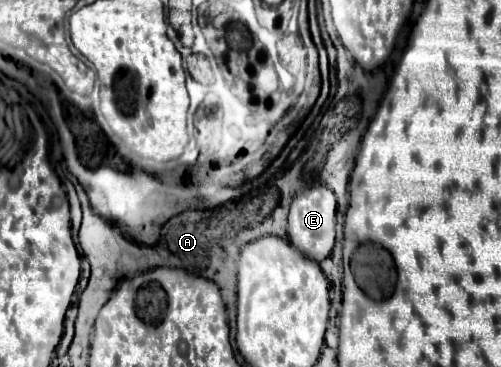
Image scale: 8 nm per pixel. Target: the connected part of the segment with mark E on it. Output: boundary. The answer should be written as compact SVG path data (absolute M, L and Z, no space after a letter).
M318 184L318 186L306 188L302 194L296 196L288 214L288 238L292 246L296 246L306 258L322 262L332 254L334 242L336 242L334 226L336 226L336 196L332 190Z

